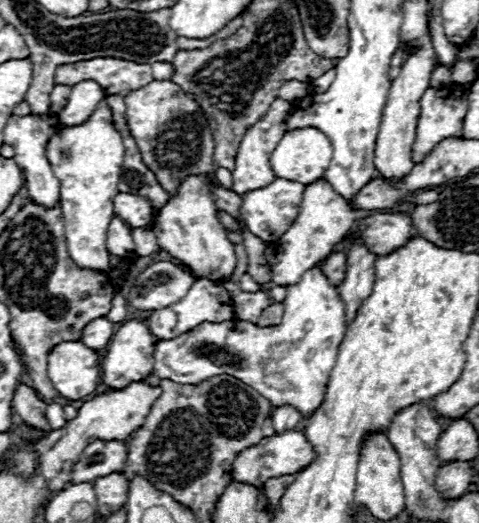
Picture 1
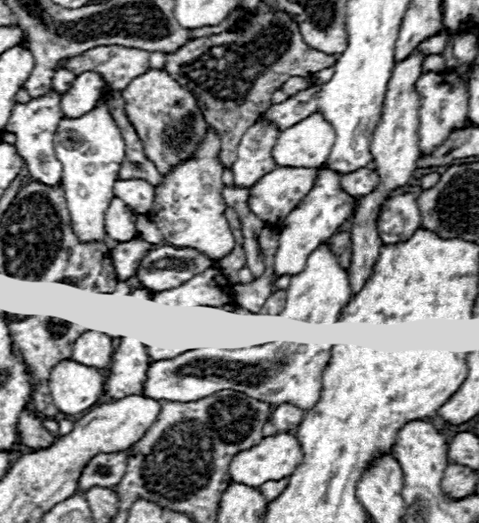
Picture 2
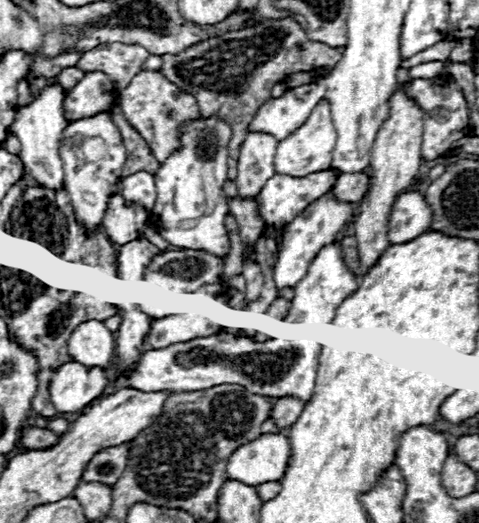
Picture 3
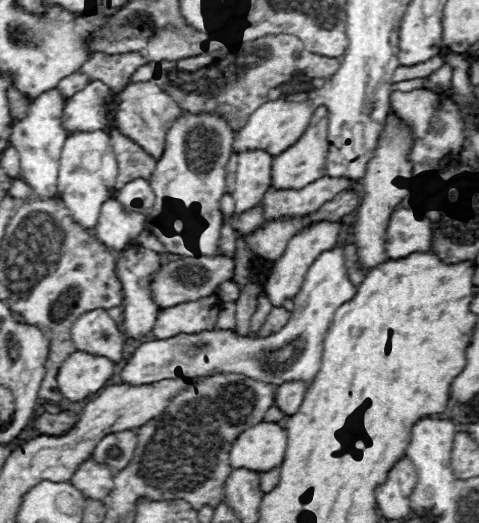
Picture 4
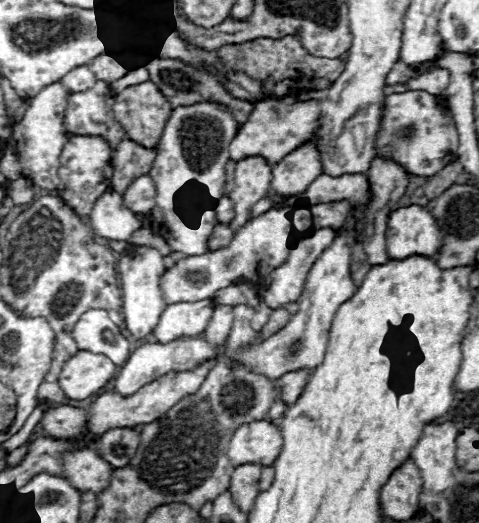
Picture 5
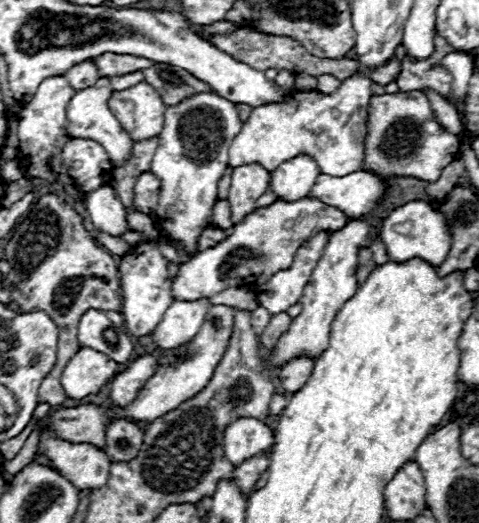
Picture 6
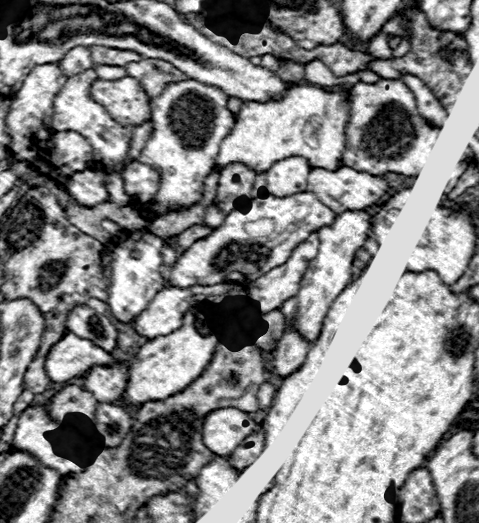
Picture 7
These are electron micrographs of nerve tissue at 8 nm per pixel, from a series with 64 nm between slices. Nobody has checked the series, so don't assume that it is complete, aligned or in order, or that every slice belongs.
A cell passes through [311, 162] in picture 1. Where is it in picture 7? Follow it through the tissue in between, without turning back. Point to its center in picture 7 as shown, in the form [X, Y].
[288, 177]

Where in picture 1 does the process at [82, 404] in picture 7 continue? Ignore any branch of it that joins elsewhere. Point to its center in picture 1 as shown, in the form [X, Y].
[32, 409]

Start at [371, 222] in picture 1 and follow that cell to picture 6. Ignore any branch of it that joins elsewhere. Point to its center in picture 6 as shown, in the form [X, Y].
[430, 239]

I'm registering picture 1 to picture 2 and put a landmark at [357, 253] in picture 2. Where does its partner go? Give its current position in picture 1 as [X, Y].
[355, 268]

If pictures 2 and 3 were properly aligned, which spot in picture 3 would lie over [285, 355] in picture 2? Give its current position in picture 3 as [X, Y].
[284, 353]

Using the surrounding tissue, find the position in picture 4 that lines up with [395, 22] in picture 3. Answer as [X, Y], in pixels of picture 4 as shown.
[391, 34]

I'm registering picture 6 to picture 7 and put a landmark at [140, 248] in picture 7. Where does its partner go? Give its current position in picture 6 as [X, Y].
[153, 257]

